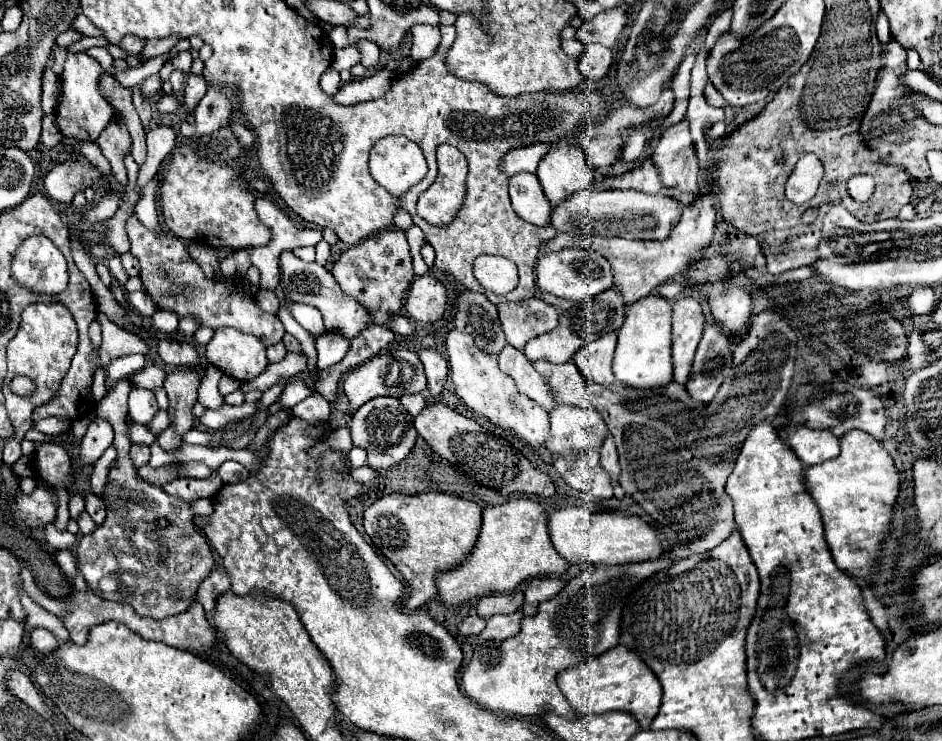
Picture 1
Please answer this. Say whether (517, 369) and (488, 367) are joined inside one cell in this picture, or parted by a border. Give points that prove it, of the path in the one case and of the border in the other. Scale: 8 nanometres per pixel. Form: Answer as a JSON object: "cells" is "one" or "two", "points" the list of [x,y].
{"cells":"two","points":[[497,356],[500,371],[504,375],[512,377],[517,390],[526,397],[533,399],[541,408],[549,412]]}

